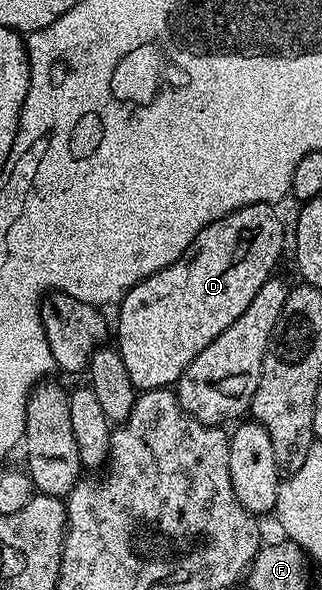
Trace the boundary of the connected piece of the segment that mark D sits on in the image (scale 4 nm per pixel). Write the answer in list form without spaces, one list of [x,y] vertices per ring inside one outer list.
[[[247,205],[214,223],[210,223],[186,247],[183,257],[170,267],[142,279],[118,303],[120,314],[114,321],[114,345],[120,351],[122,363],[130,374],[130,383],[138,391],[146,389],[166,389],[175,386],[180,376],[194,363],[194,359],[230,323],[250,307],[254,295],[277,272],[280,252],[284,249],[284,225],[272,205]]]

